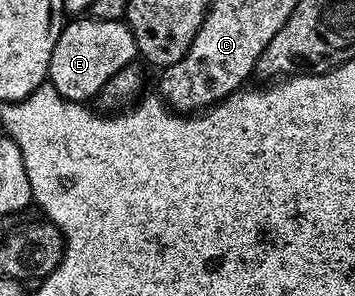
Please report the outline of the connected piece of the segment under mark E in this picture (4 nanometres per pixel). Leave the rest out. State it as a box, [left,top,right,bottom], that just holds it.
[47,18,137,102]

